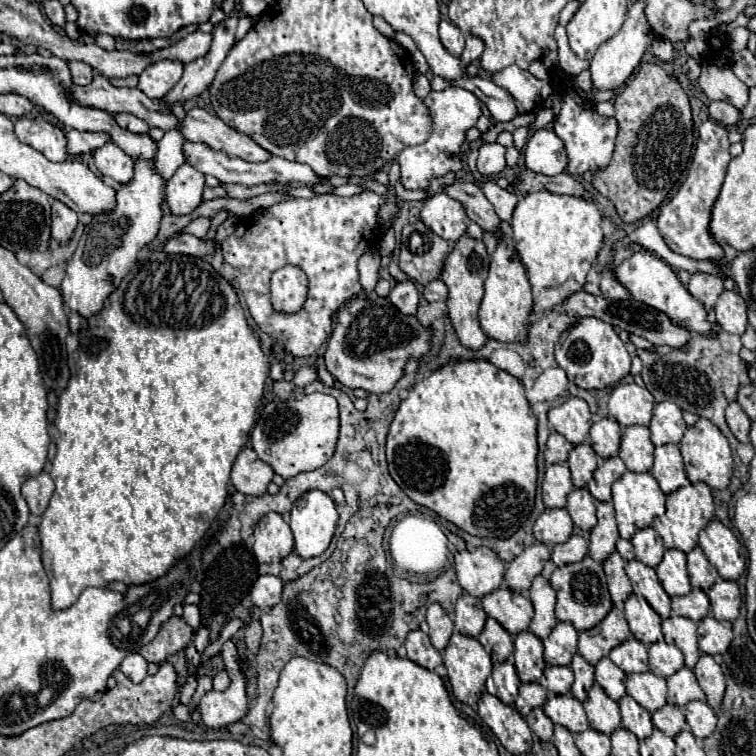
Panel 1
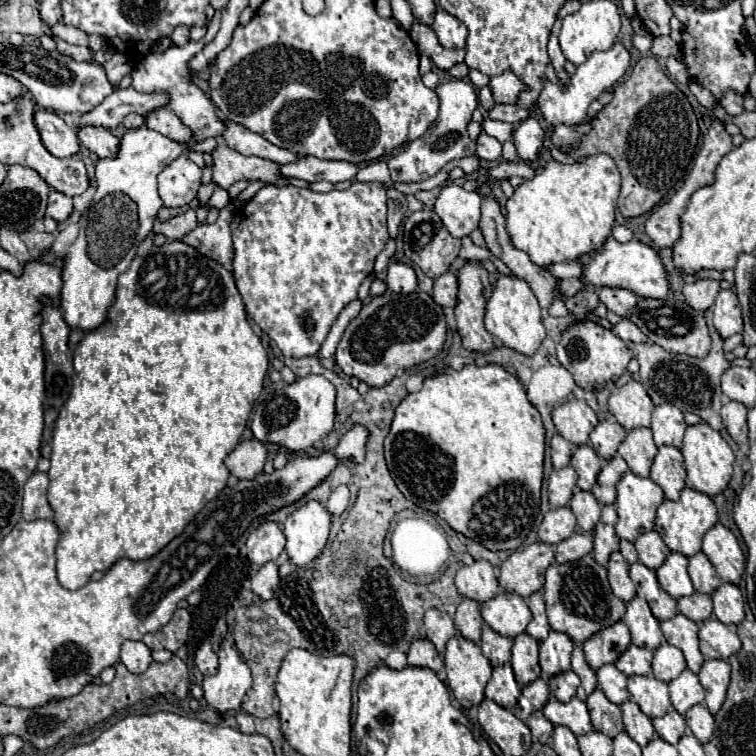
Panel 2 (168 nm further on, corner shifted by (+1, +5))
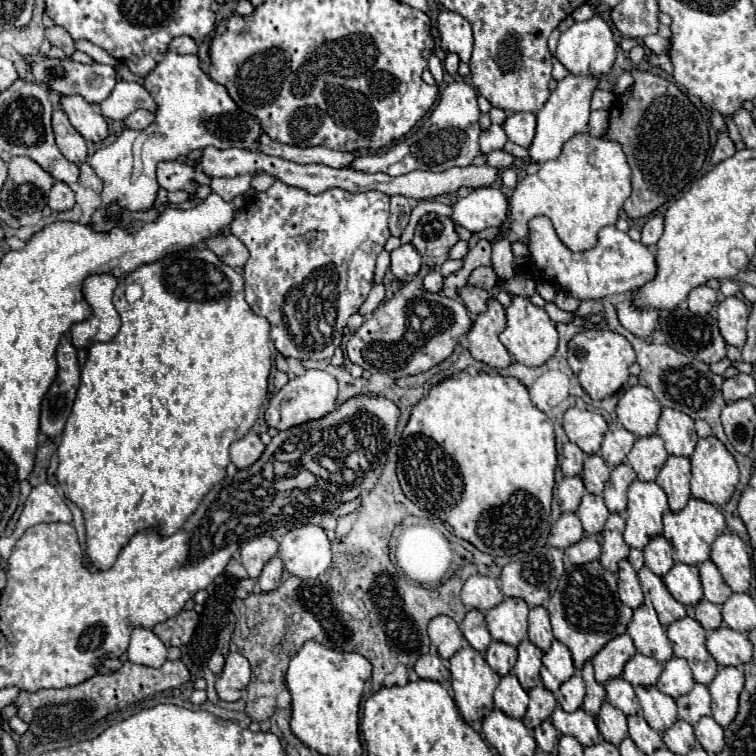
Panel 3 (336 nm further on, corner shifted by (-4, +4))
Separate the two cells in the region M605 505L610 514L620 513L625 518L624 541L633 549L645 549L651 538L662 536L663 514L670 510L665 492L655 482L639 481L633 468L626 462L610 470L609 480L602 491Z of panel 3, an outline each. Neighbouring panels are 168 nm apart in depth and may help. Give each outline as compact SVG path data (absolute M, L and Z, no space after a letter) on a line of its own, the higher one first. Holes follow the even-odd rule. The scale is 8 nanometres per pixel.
M626 462L610 470L609 480L602 491L605 505L610 514L624 514L628 504L628 488L635 480L638 480L637 475Z
M635 480L628 488L628 504L623 514L625 543L642 550L651 538L662 536L662 517L668 510L667 496L657 483Z

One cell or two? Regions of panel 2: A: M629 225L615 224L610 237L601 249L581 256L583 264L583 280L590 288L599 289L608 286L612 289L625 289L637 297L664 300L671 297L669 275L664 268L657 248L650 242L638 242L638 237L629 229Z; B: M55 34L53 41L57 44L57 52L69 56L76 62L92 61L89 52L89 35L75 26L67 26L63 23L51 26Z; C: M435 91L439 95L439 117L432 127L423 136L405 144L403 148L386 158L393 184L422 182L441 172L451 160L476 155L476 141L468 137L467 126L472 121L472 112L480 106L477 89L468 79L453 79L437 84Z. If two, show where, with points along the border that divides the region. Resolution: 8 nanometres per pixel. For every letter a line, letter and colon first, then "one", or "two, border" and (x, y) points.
A: two, border (611, 234), (621, 243), (625, 243), (635, 237)
B: two, border (55, 37), (58, 36), (69, 43), (85, 45), (88, 48)
C: one

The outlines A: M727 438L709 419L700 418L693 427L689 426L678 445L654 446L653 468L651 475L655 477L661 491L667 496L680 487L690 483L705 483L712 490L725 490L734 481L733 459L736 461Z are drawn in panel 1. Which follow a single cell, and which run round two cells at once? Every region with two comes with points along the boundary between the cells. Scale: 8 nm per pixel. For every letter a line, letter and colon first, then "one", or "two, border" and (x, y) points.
A: two, border (678, 445), (684, 473), (690, 482)

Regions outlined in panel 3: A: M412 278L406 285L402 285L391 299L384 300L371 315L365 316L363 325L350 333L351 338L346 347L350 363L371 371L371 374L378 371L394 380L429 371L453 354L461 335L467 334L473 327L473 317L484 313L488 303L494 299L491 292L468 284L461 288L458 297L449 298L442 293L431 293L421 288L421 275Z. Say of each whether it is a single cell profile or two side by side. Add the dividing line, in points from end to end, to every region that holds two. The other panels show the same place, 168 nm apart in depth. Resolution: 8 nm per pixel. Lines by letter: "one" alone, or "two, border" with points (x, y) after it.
A: two, border (458, 296), (465, 307), (472, 317)

